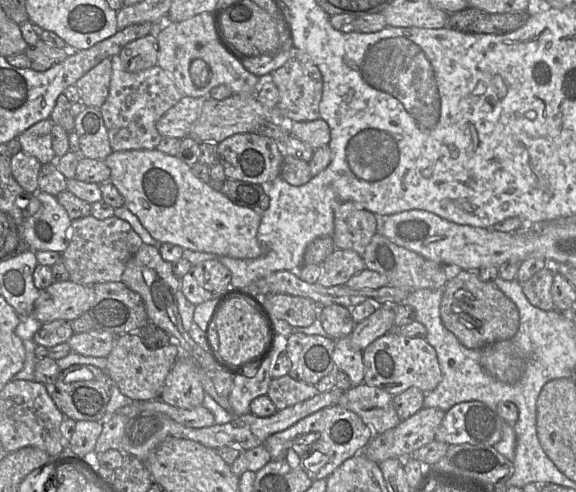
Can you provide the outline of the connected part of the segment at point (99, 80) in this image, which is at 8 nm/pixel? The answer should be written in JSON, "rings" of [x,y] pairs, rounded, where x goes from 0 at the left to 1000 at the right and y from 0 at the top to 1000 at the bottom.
{"rings":[[[184,118],[132,167],[139,205],[149,215],[174,220],[188,197],[193,157],[194,122]]]}

